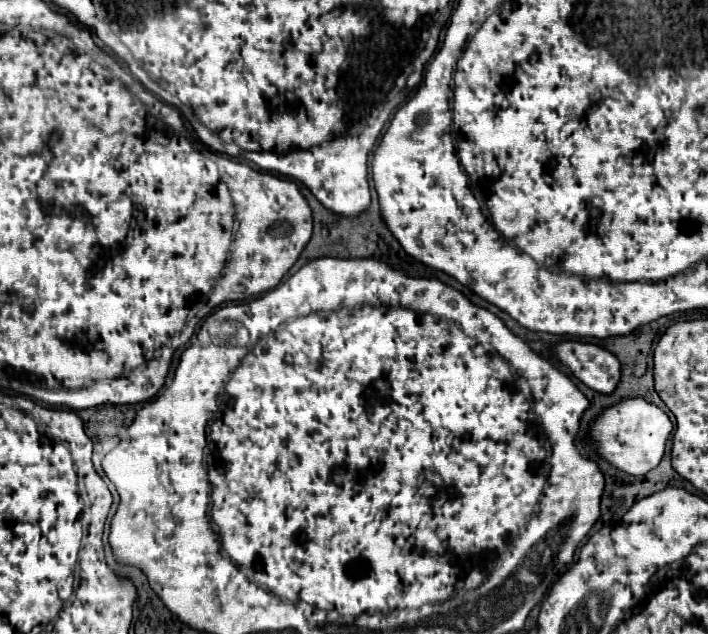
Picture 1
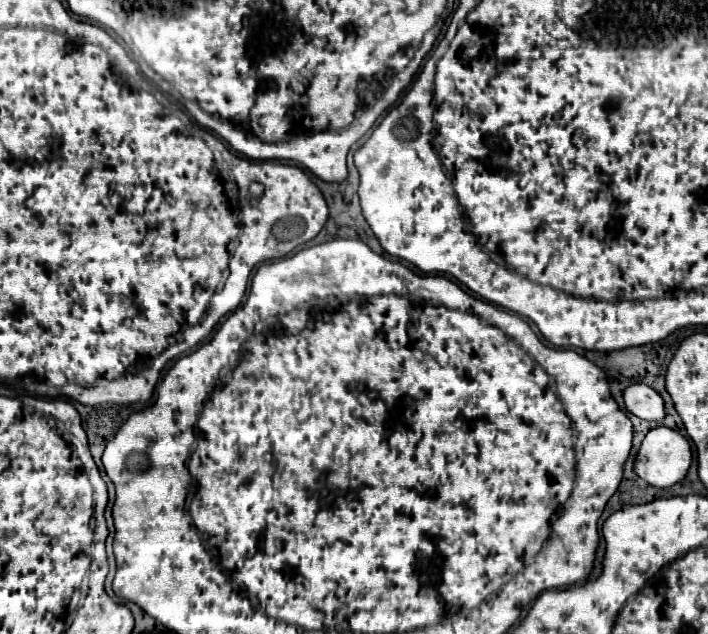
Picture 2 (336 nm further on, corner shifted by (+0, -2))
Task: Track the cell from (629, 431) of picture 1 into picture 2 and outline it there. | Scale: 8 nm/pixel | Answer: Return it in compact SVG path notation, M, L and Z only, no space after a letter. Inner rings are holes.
M660 425L660 427L654 427L648 431L648 435L640 447L634 471L638 473L638 477L642 477L652 487L666 489L666 487L672 487L686 477L690 463L692 463L692 449L690 449L688 439L676 431Z

